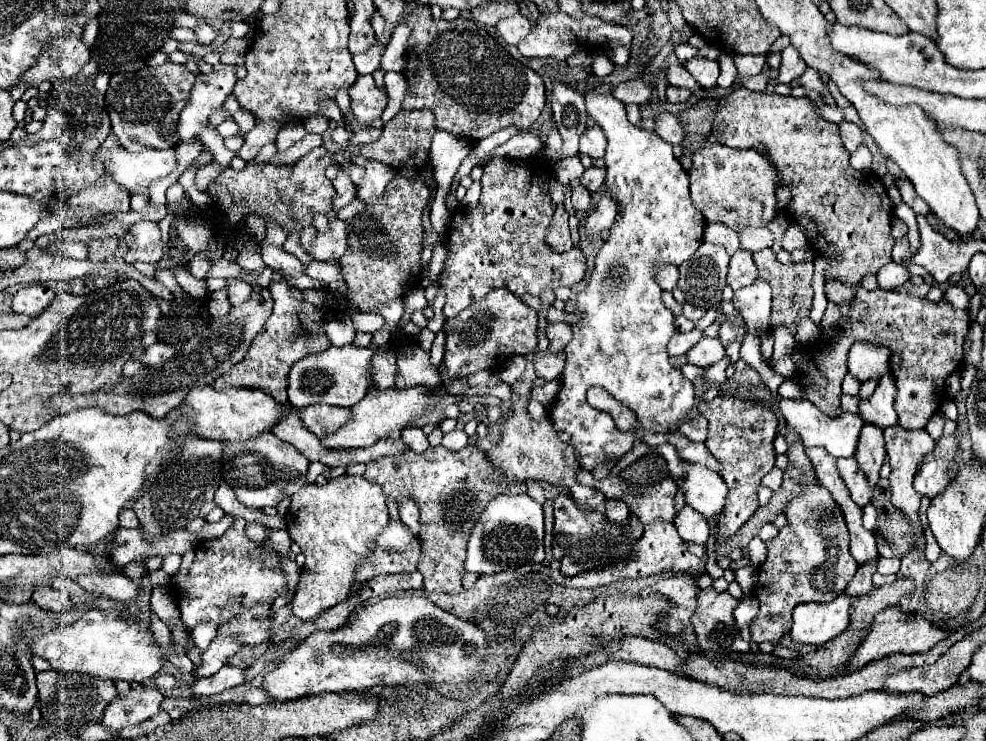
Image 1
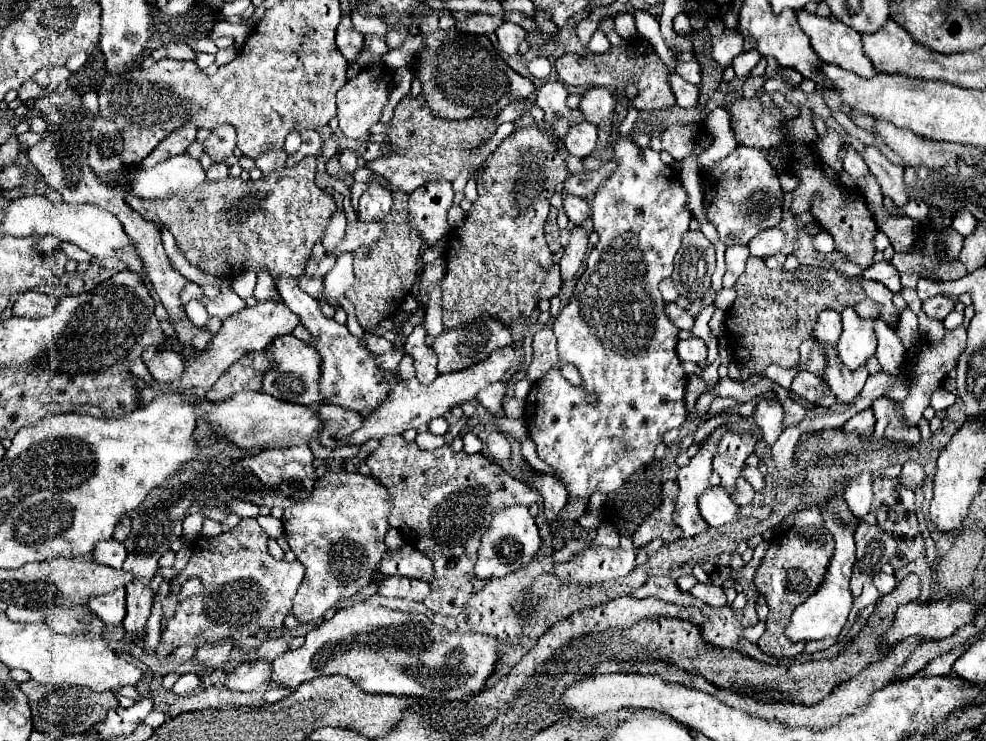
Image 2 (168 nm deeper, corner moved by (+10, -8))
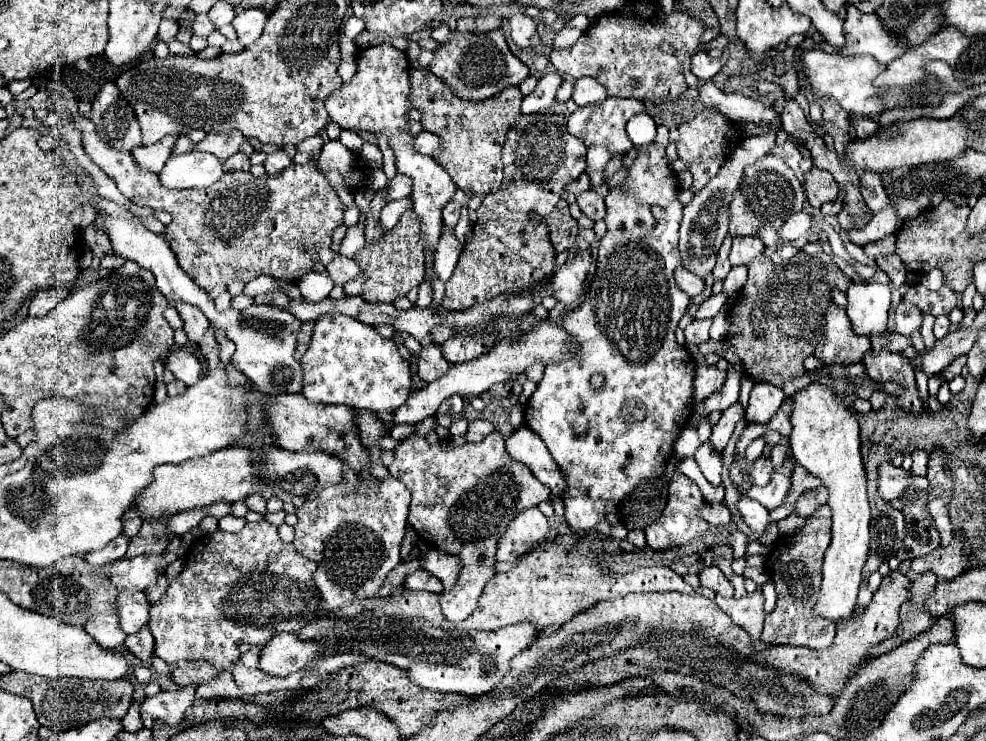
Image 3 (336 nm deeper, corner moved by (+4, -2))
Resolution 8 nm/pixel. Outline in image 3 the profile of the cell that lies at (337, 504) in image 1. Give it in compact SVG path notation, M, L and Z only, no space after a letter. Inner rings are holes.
M395 477L377 479L377 487L379 491L373 491L363 481L357 483L357 489L347 487L347 483L329 485L313 501L297 509L299 523L295 527L293 543L303 557L313 559L319 565L313 579L321 591L321 607L325 609L341 609L355 601L363 601L377 595L387 573L399 563L399 549L407 529L411 495L409 489Z

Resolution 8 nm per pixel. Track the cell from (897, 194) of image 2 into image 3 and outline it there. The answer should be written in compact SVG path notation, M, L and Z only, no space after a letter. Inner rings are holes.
M851 115L851 127L853 127L855 137L865 139L865 137L873 135L873 131L877 131L879 123L875 119L871 119L871 117L855 117L855 115Z

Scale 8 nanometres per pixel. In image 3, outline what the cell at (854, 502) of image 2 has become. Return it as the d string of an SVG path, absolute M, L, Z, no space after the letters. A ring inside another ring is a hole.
M885 461L879 467L879 493L883 499L893 501L905 495L905 489L911 483L911 473L903 467L895 467L891 461Z

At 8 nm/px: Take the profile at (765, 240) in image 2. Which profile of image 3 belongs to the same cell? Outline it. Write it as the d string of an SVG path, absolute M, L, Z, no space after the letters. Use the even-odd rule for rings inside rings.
M799 211L785 221L785 227L781 227L781 239L783 241L799 239L809 231L809 227L811 227L811 215L805 211Z

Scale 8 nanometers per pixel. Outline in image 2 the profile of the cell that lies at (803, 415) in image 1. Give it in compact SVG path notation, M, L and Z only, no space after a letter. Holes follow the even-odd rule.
M765 397L755 407L755 423L761 429L761 435L767 445L773 445L783 431L785 411L775 397Z

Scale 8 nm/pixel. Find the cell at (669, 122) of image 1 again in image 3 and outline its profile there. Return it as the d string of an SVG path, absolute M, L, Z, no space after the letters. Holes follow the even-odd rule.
M705 109L693 121L681 123L677 129L681 133L681 139L677 141L679 157L687 163L711 157L725 161L741 141L739 125L729 123L717 109Z

